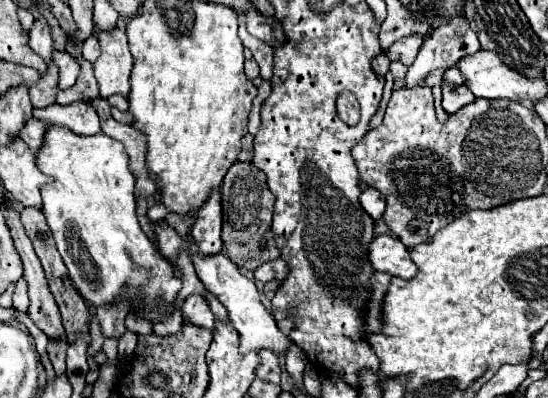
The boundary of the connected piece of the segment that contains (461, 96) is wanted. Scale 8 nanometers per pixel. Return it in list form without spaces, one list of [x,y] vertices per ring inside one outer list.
[[[444,86],[442,88],[442,106],[450,114],[458,112],[462,106],[466,106],[474,100],[476,100],[476,96],[470,90],[466,90],[464,86],[458,86],[458,90],[454,90],[454,86]]]

